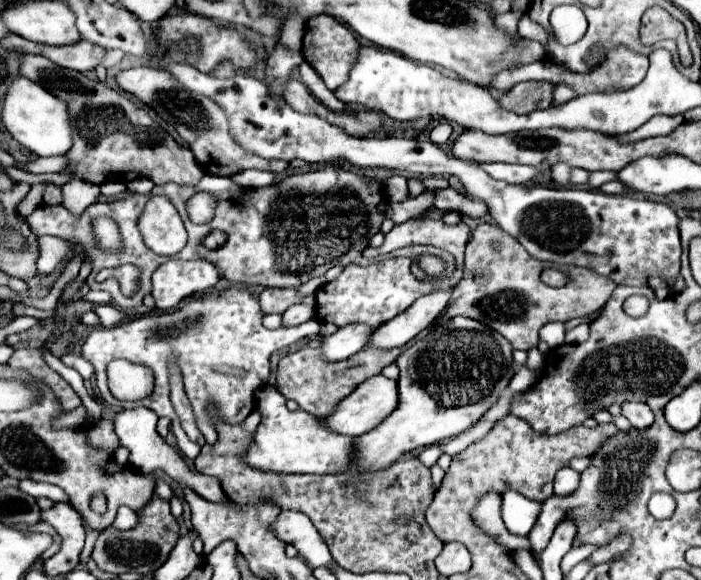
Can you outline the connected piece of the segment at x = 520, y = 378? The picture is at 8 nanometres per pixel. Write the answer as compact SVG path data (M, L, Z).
M522 366L513 375L508 387L514 392L525 391L535 383L537 373L537 370L530 370L528 367Z

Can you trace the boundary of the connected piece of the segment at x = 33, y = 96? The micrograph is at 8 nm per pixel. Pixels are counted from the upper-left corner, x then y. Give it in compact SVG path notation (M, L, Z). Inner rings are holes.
M16 76L10 82L10 86L6 90L4 106L2 106L2 124L12 134L12 138L16 142L20 142L24 148L34 152L36 156L66 154L66 150L70 150L70 146L72 146L72 136L70 136L70 124L68 122L70 120L68 120L66 102L52 96L40 84L28 80L24 76Z

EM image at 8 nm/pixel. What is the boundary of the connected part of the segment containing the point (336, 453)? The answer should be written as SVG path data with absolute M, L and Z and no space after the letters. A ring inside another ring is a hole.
M274 386L256 390L256 410L262 416L252 444L244 454L250 468L276 474L338 474L350 468L352 438L334 434L320 424L320 420L304 410L288 412L286 398Z

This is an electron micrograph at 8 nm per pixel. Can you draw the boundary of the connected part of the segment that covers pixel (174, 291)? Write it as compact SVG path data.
M170 260L164 262L164 266L158 266L158 270L154 270L152 274L152 298L158 310L170 310L178 306L184 298L214 288L218 278L220 276L216 272L216 266L206 260Z

